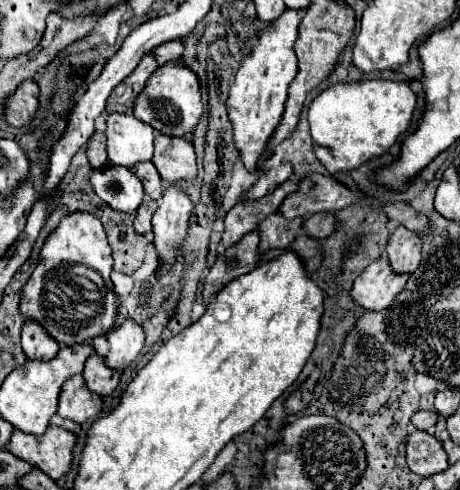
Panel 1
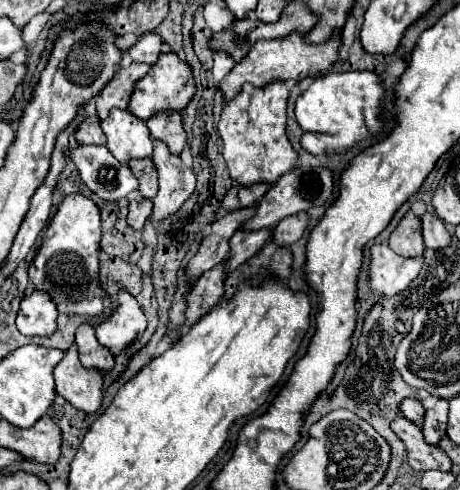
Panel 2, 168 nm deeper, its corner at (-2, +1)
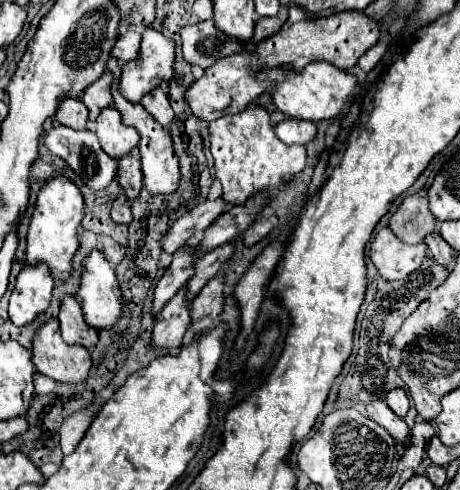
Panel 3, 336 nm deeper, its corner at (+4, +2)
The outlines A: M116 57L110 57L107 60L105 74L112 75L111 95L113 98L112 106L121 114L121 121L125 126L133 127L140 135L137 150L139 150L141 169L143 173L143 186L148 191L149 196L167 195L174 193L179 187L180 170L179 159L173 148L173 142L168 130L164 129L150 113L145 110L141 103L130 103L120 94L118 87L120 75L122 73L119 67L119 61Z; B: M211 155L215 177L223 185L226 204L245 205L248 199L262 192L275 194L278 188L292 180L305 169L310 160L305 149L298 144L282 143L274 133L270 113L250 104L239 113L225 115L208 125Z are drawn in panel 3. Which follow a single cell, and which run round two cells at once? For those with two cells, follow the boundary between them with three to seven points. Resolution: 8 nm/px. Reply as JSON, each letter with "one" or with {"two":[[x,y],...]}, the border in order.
{"A":"one","B":"one"}

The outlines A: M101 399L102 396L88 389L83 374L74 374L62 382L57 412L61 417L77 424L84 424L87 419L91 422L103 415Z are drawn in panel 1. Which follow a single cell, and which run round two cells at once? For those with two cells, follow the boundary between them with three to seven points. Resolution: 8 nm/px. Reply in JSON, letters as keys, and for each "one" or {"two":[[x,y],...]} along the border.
{"A":"one"}

